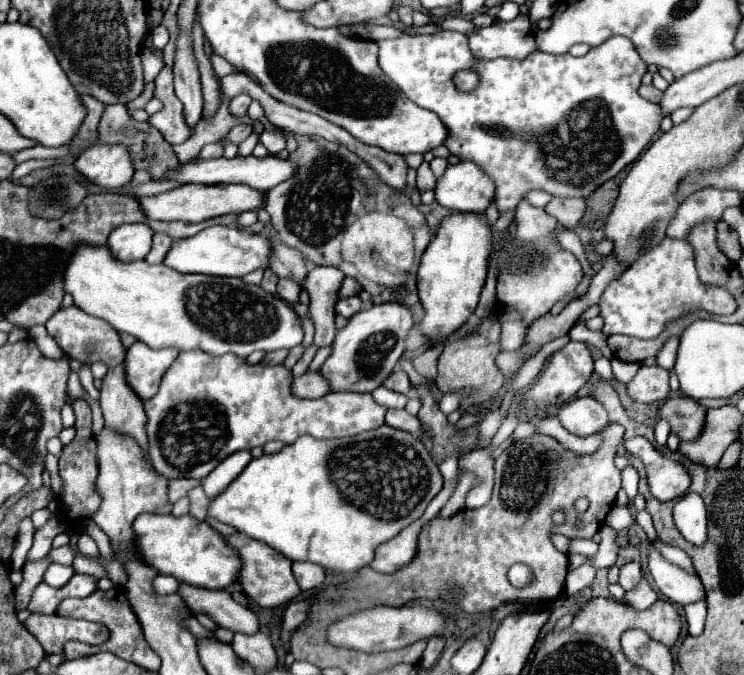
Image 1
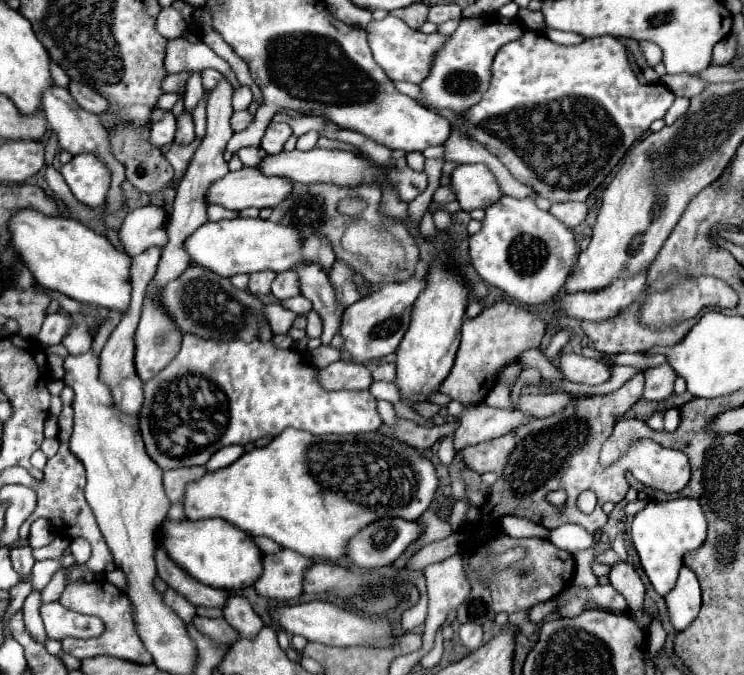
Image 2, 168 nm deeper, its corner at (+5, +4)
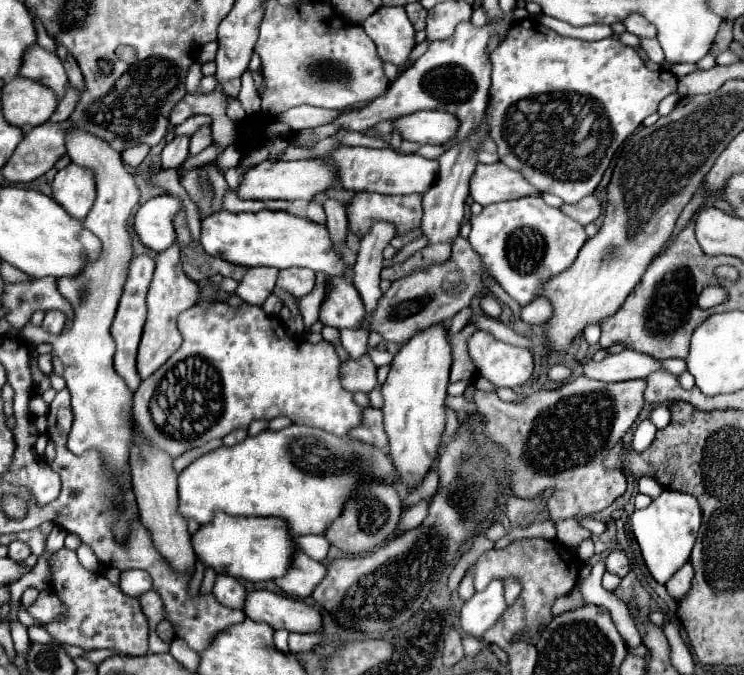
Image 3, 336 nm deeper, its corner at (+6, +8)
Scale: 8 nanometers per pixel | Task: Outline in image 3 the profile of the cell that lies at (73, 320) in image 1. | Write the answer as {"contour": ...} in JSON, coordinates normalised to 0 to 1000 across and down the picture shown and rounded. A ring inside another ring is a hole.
{"contour":[[[70,459],[70,462],[62,462],[62,471],[59,471],[59,477],[56,477],[56,486],[59,486],[62,492],[67,492],[67,495],[81,495],[86,477],[89,477],[86,465]]]}

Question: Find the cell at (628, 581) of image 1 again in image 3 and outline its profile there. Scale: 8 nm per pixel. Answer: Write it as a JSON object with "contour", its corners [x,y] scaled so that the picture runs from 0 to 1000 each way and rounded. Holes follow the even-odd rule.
{"contour":[[[833,815],[831,818],[820,818],[820,824],[815,827],[815,844],[828,850],[828,853],[833,853],[833,856],[839,856],[847,847],[847,833],[844,833],[841,821],[833,818]]]}

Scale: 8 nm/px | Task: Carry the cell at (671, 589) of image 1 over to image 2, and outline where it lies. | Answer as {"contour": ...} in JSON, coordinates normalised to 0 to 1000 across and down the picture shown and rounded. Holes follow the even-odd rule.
{"contour":[[[910,738],[899,744],[872,741],[870,750],[851,764],[848,797],[859,821],[862,839],[872,853],[883,880],[894,883],[910,862],[910,850],[918,839],[918,824],[940,812],[950,791],[950,770],[937,741]]]}

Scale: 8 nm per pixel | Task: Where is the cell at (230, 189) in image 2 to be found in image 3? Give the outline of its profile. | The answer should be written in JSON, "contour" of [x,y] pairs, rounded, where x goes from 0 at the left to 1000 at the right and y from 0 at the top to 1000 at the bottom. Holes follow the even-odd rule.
{"contour":[[[358,237],[328,255],[323,276],[315,281],[325,296],[419,296],[425,284],[433,284],[449,273],[449,252],[435,246],[430,237]]]}

